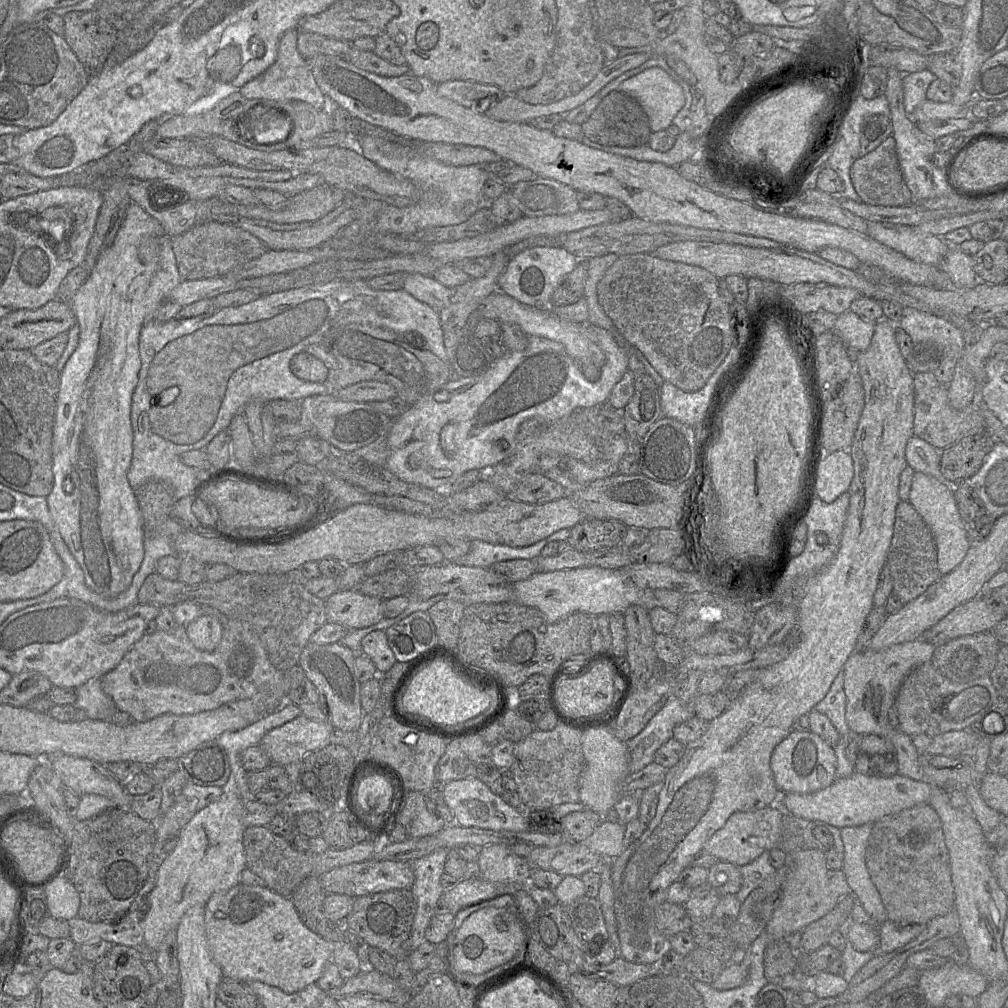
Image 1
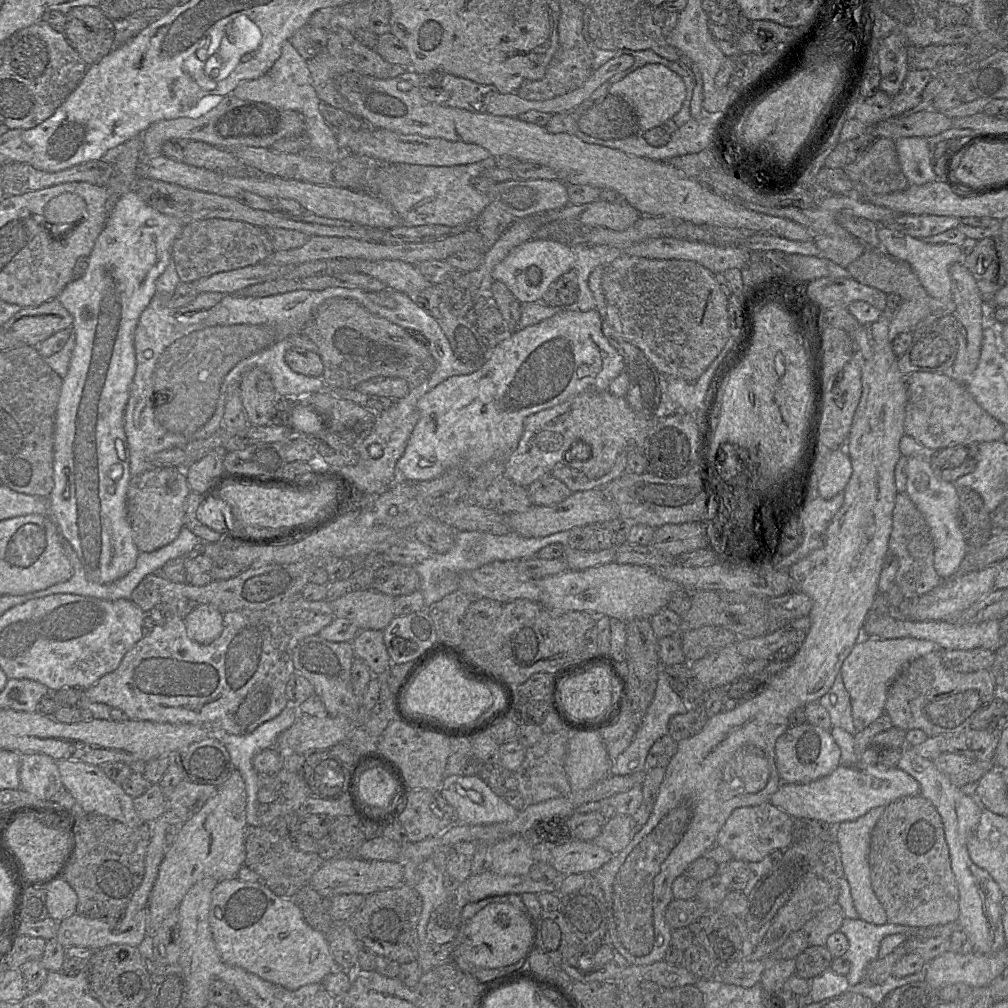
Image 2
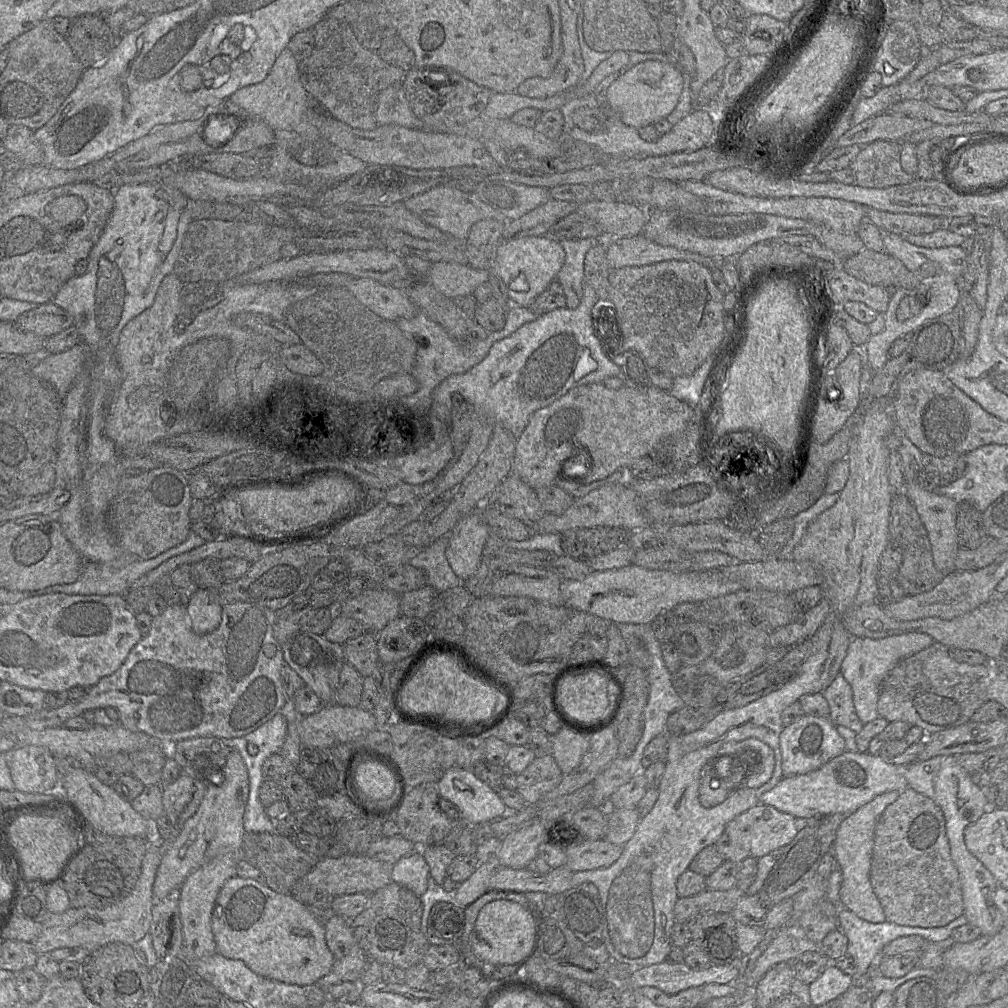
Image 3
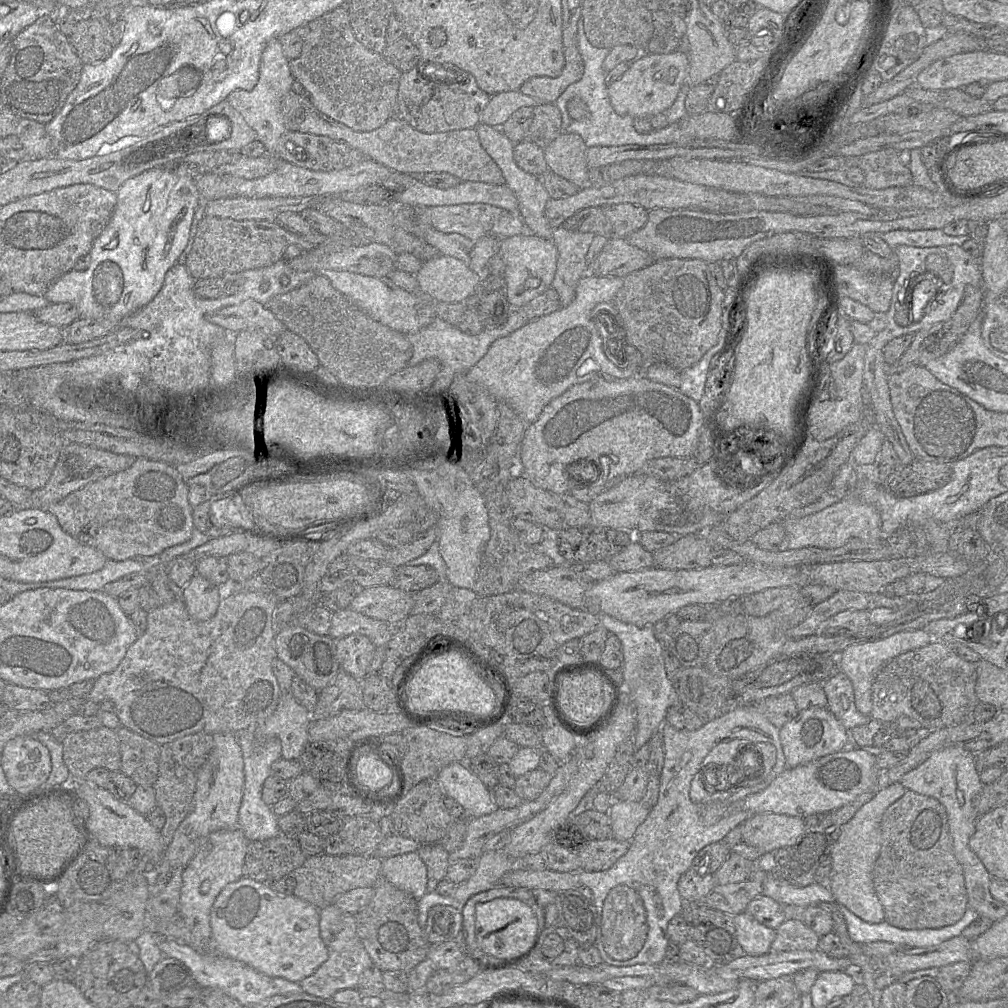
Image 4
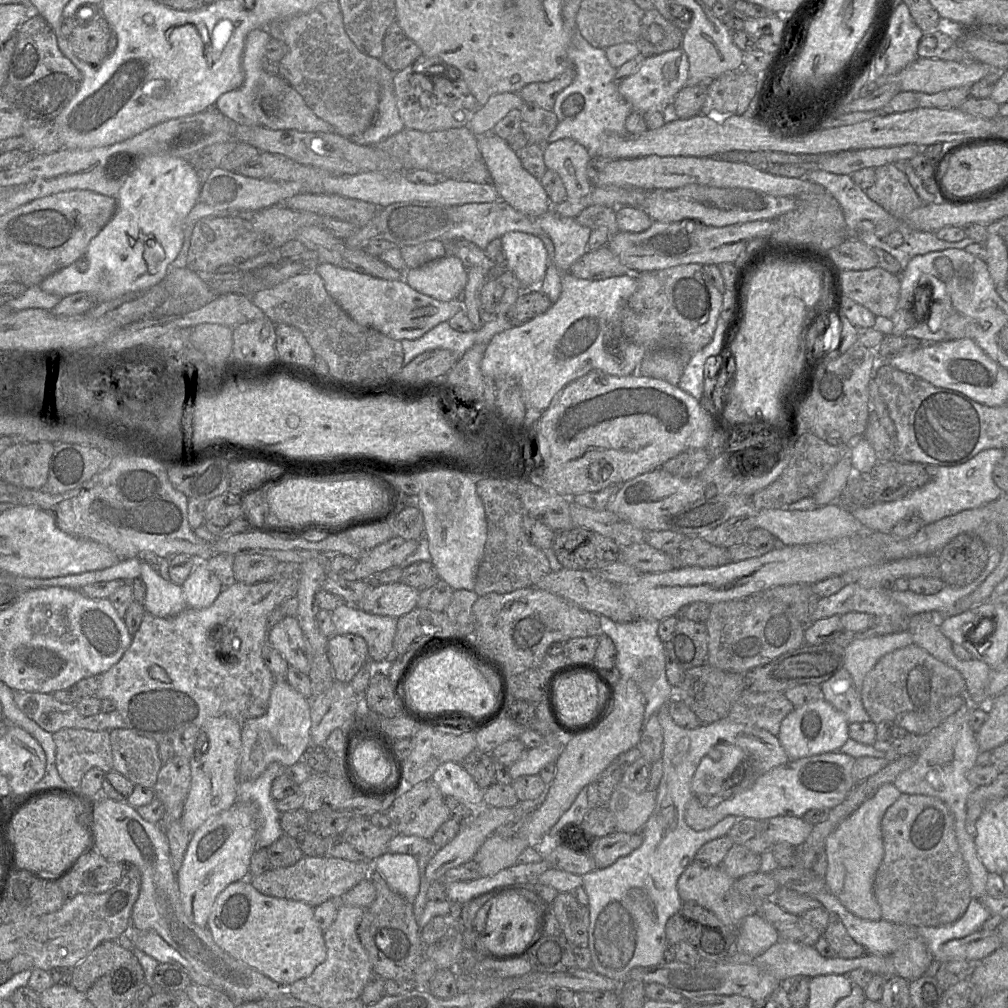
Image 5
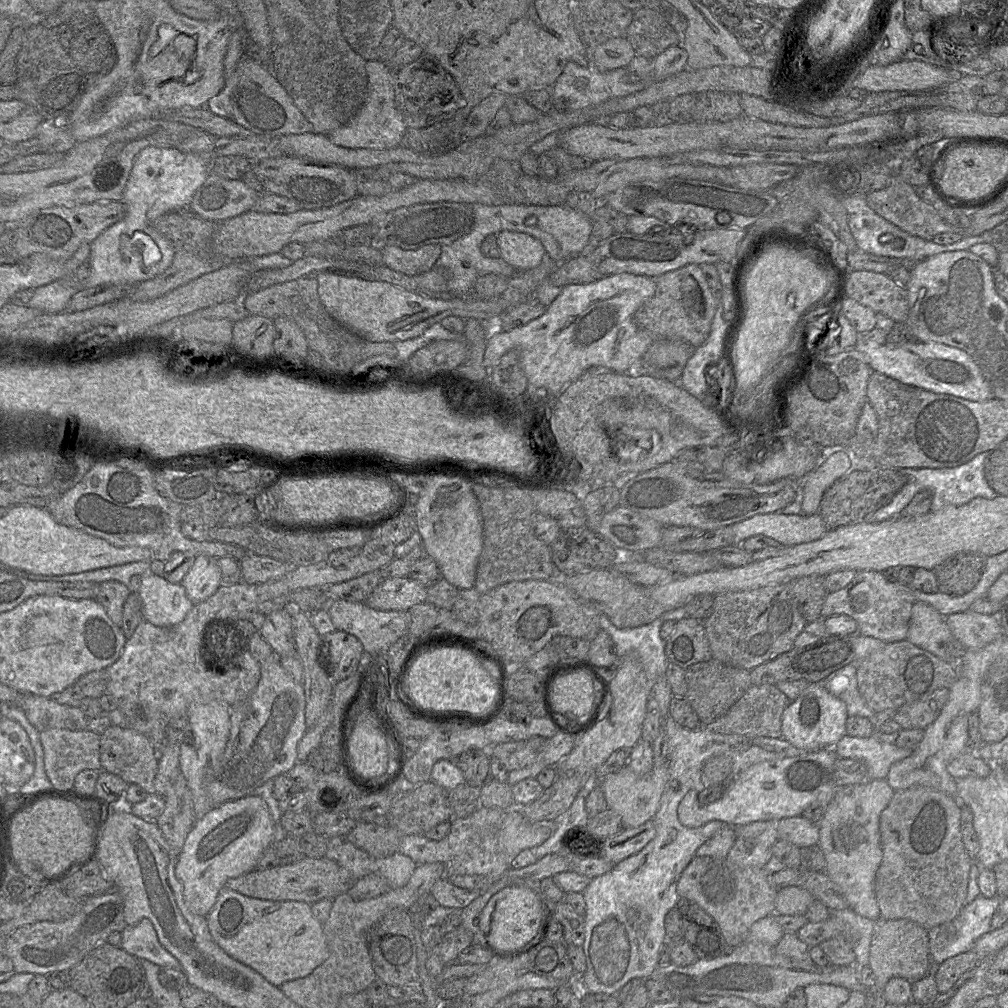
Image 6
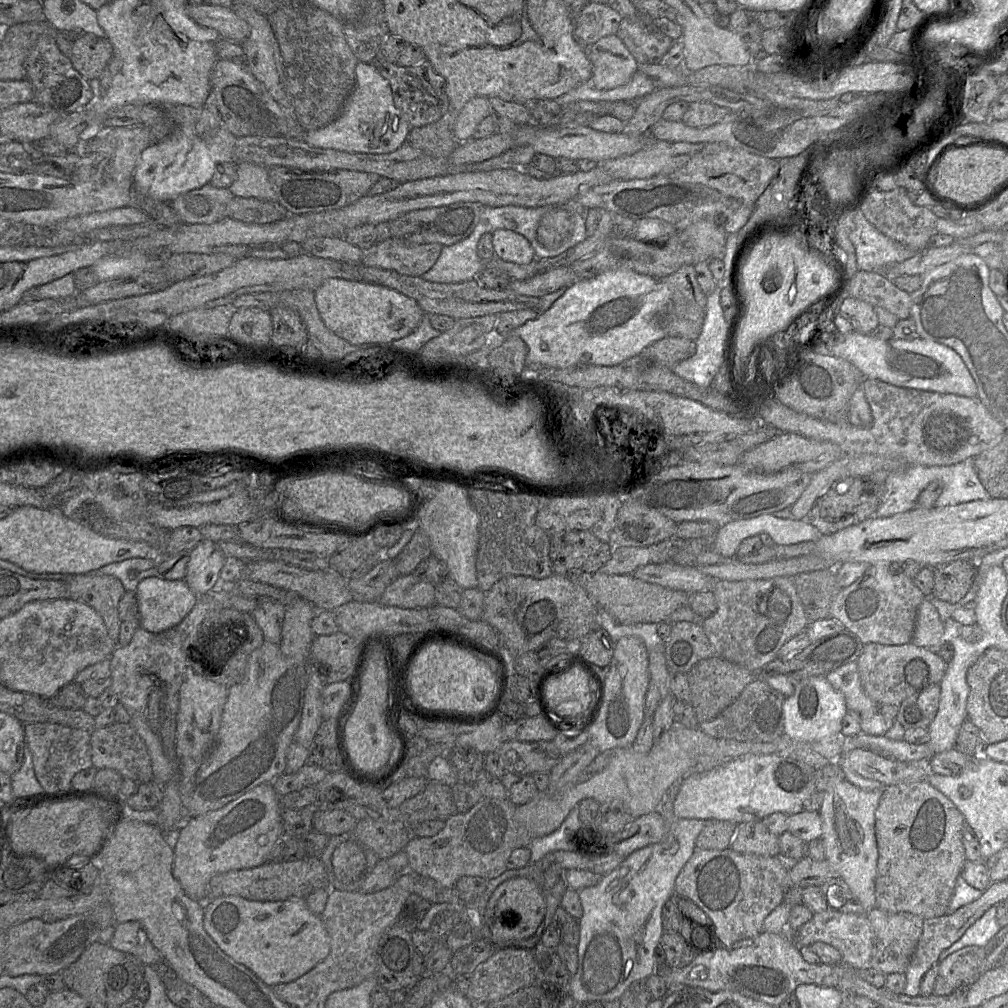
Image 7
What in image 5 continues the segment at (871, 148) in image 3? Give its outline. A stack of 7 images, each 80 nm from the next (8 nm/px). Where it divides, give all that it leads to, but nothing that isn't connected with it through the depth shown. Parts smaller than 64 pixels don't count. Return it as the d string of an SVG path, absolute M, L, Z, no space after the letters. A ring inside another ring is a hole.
M894 163L875 168L875 182L865 192L872 201L897 219L905 219L923 204L906 174Z

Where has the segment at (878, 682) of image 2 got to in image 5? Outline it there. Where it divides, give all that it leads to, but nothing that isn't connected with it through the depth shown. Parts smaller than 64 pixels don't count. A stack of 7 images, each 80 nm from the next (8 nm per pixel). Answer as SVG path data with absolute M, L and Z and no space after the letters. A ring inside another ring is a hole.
M909 630L880 635L865 639L855 639L845 648L844 668L850 673L855 687L859 690L867 673L884 655L913 644Z

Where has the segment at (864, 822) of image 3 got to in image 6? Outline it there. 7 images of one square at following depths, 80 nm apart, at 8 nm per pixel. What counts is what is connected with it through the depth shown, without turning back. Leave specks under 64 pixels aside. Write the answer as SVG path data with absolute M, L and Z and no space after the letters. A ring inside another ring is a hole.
M886 779L837 787L818 824L818 845L825 856L825 872L841 890L848 908L874 921L881 919L874 893L875 876L883 856L879 821L894 793Z

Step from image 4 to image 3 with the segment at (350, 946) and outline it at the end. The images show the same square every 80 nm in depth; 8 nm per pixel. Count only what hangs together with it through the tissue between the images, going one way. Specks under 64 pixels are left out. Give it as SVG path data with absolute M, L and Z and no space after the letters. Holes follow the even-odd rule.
M356 942L347 955L334 960L331 970L316 984L327 990L330 986L341 982L359 982L365 961L366 953Z

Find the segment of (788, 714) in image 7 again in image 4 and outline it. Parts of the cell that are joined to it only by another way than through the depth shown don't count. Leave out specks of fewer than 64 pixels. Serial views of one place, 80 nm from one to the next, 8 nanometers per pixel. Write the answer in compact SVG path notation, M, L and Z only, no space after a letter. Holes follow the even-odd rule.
M810 708L800 711L795 718L780 729L780 742L787 768L817 760L840 752L848 747L847 729L827 708Z

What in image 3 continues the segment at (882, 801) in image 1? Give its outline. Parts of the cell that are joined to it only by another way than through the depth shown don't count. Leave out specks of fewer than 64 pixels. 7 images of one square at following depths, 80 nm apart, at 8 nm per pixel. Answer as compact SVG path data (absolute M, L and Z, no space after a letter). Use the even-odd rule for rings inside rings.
M848 752L831 759L817 770L807 774L783 777L771 790L763 793L759 803L772 806L796 819L815 815L850 815L876 796L890 791L903 791L907 782L899 766L867 752Z

